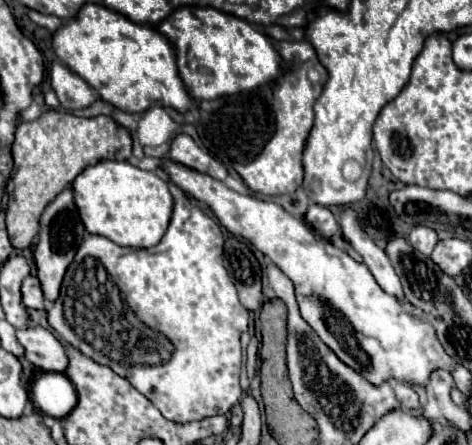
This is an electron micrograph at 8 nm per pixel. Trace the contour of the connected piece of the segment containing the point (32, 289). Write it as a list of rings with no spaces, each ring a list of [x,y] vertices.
[[[27,276],[23,280],[23,304],[27,308],[47,308],[47,300],[43,298],[41,282],[37,276]]]

